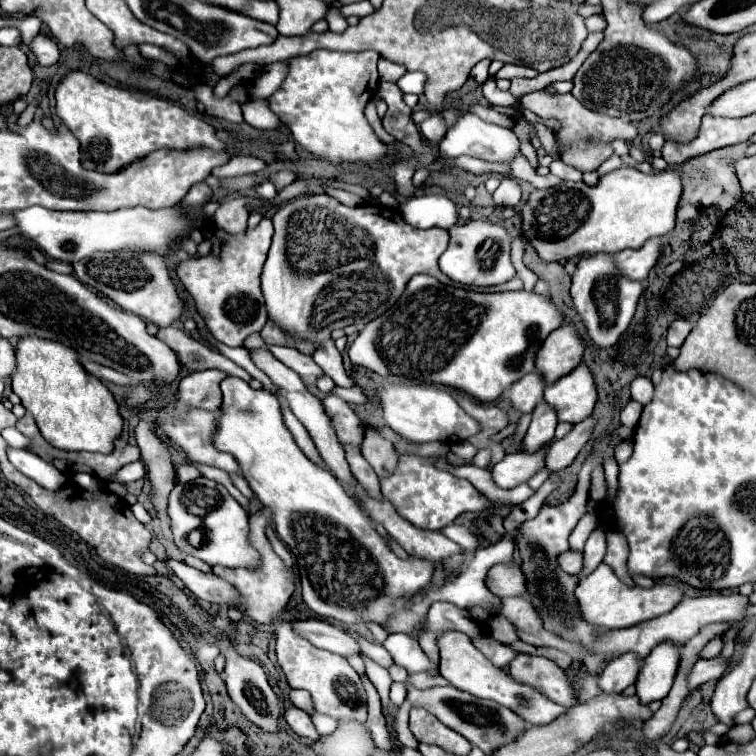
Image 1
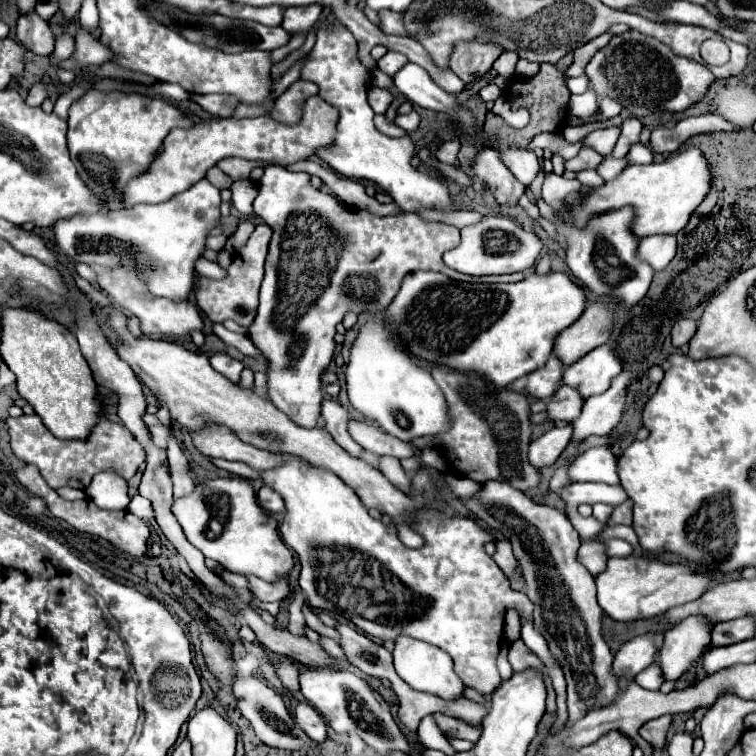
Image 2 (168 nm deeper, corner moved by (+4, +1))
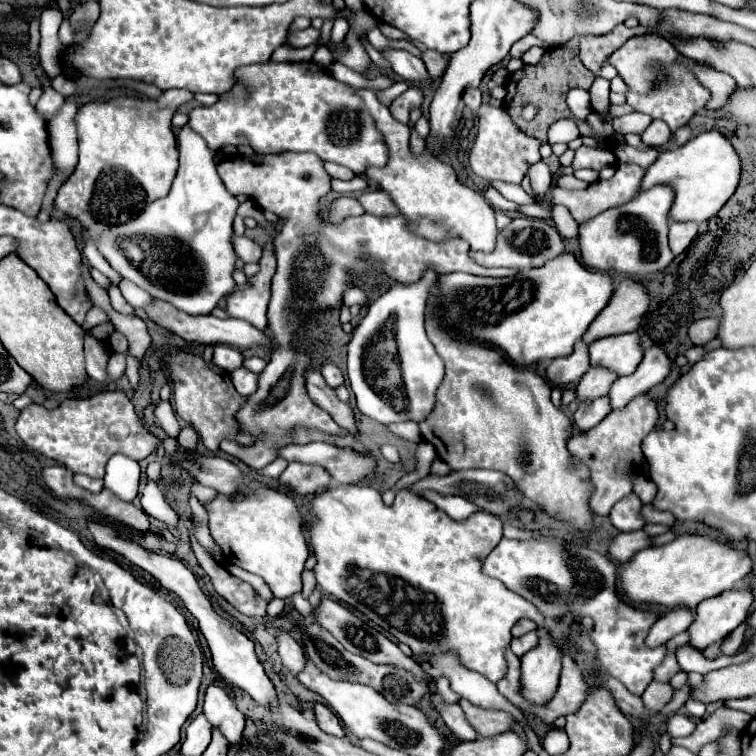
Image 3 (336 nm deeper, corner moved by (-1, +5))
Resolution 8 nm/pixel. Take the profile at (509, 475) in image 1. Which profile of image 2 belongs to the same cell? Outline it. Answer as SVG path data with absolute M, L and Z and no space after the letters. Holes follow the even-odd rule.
M565 425L561 429L553 427L545 435L541 435L539 439L531 441L531 445L529 445L529 463L535 469L551 467L555 463L555 459L559 457L559 453L567 447L569 437L571 437L571 425Z

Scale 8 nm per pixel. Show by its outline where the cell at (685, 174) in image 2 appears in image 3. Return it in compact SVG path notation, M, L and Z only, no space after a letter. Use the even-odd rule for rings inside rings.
M712 129L702 131L686 145L676 147L668 153L662 153L650 167L644 177L644 189L652 185L670 183L676 189L676 201L672 205L672 221L706 221L714 217L726 201L734 195L740 183L740 157L724 133Z

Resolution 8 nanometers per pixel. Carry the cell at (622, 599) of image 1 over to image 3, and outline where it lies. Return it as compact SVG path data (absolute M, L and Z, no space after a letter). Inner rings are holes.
M680 535L672 543L648 547L636 553L620 573L624 593L634 603L658 603L666 607L684 605L694 609L700 601L734 589L752 571L752 559L718 539L706 535Z

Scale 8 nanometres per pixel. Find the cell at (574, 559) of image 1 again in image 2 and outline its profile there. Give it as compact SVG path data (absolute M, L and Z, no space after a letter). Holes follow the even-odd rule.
M583 541L579 547L579 563L585 565L585 569L589 569L589 573L593 573L593 577L605 569L607 557L603 553L603 545L599 545L599 541Z

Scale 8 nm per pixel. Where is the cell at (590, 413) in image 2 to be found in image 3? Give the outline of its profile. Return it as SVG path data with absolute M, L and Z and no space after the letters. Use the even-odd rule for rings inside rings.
M658 345L650 347L644 353L644 359L638 365L638 369L632 375L620 377L620 381L616 381L616 385L612 385L612 389L608 393L608 397L612 401L612 409L622 409L636 395L662 383L670 375L670 369L672 369L672 361L668 359L666 351L660 349Z

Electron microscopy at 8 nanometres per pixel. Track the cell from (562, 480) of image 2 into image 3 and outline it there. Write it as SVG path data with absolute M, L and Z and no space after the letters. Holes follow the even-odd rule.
M642 393L634 397L626 407L612 411L600 425L588 431L576 431L568 441L570 453L592 469L590 479L596 491L592 493L590 507L596 515L608 515L622 497L632 493L632 473L638 473L638 467L644 461L644 453L640 449L642 439L656 427L658 417L660 413L656 401L650 393Z

